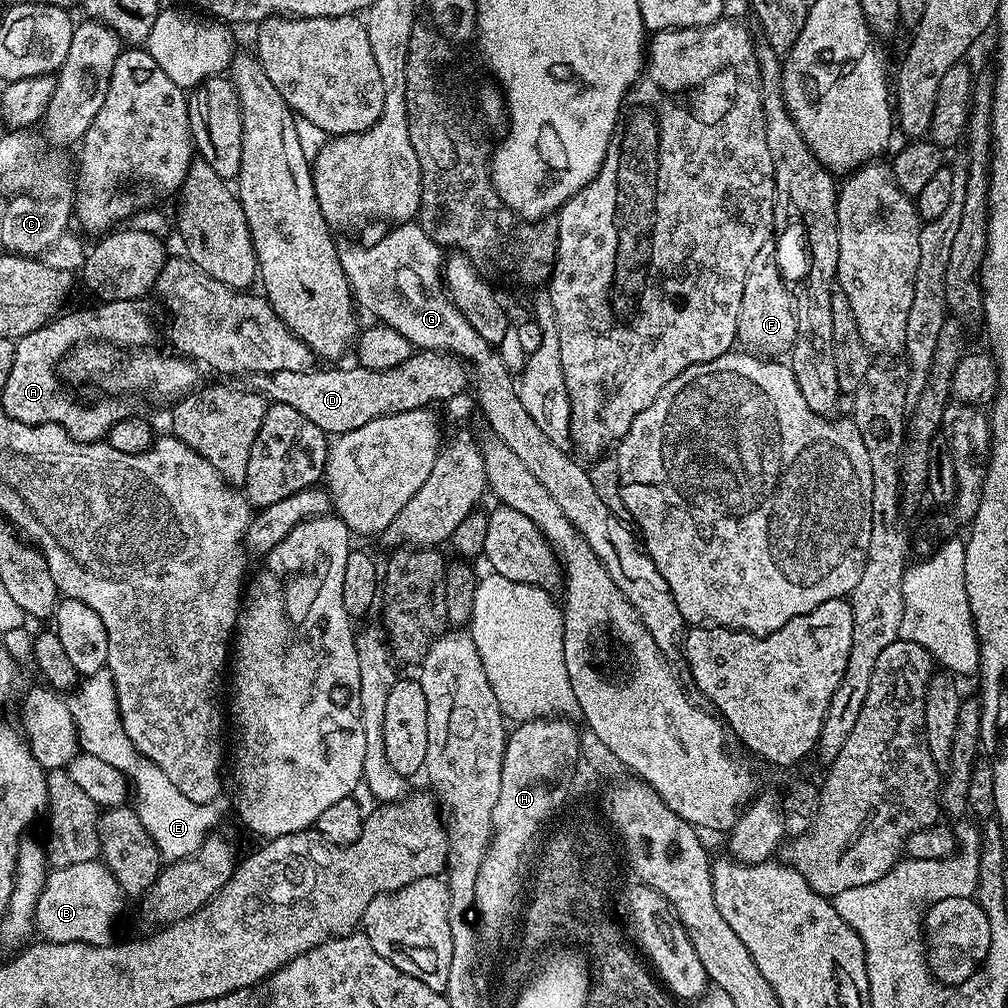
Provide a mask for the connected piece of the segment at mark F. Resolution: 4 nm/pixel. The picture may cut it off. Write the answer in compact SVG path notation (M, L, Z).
M769 242L758 250L758 254L754 254L754 262L750 262L750 270L746 270L746 286L742 286L736 331L739 347L761 358L783 357L791 353L795 344L795 320L792 293L779 273L778 262L775 261L775 243Z

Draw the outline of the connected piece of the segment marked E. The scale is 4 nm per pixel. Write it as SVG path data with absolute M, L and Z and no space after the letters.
M107 666L94 675L85 677L69 693L67 702L70 714L75 720L77 743L81 751L102 759L127 777L134 800L136 796L134 807L139 814L139 820L146 827L147 833L154 838L161 857L171 862L195 855L209 834L217 829L214 827L231 811L229 797L227 800L227 795L221 794L209 803L191 802L158 766L141 755L122 726L114 678Z

